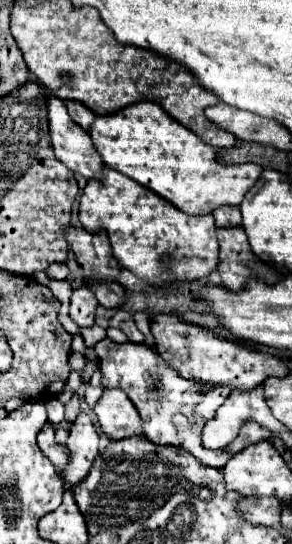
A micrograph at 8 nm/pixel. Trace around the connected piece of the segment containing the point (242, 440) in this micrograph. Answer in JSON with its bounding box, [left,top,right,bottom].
[95,339,271,469]

